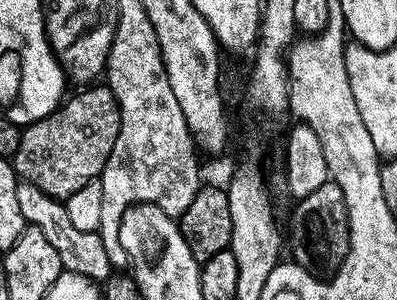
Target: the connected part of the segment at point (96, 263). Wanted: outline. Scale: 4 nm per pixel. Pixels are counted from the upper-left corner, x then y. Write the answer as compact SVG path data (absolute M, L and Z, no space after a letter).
M27 181L17 182L16 192L18 207L22 209L25 224L42 229L42 233L46 233L46 241L50 241L50 245L58 249L58 257L65 271L82 273L82 277L90 277L97 281L103 281L113 274L114 268L108 260L106 245L102 245L102 237L94 231L74 229L61 200L54 198L53 195L42 193L42 189L38 189Z

